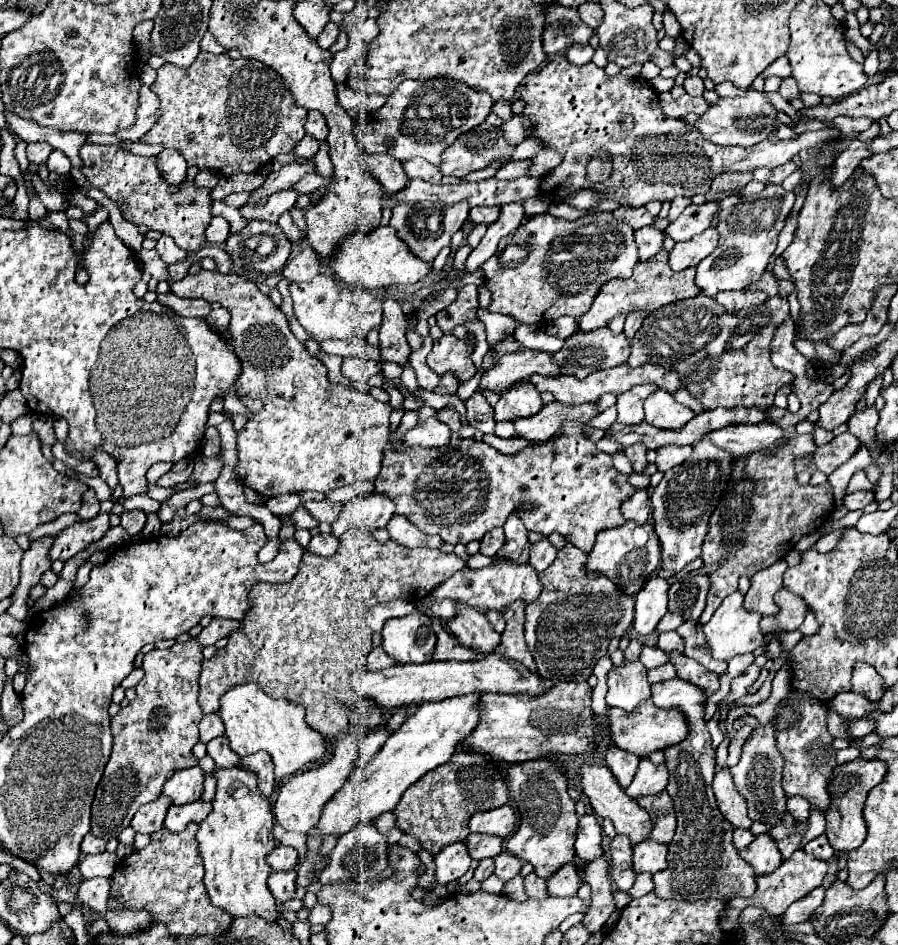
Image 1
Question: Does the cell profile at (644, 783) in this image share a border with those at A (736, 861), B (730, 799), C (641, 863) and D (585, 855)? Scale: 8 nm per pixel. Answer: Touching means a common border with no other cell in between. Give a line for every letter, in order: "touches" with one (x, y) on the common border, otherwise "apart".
A: touches (667, 775)
B: apart
C: apart
D: apart

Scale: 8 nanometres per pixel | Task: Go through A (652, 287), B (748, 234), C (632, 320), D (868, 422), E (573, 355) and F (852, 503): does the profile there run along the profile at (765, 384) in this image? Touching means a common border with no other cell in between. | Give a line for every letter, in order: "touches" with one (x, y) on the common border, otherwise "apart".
A: touches (672, 302)
B: touches (707, 295)
C: touches (639, 327)
D: apart
E: touches (629, 353)
F: apart

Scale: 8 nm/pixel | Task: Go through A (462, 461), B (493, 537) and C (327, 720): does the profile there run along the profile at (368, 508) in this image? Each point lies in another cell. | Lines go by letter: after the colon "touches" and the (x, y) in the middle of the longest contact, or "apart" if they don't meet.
A: touches (388, 498)
B: apart
C: touches (357, 528)

